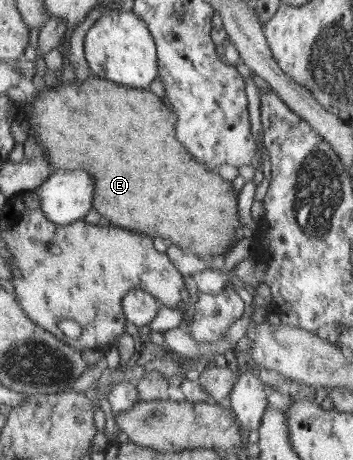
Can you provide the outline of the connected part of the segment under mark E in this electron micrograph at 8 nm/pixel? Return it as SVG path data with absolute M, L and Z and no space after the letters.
M90 76L87 80L75 81L69 83L60 79L58 81L52 82L48 80L48 86L43 88L38 94L34 93L32 103L26 102L23 105L24 112L29 109L32 112L32 117L30 117L30 129L28 131L28 137L34 136L36 142L40 144L38 148L42 148L46 152L46 156L50 158L50 166L55 170L60 170L60 168L70 168L70 170L86 170L94 176L96 184L94 186L94 210L104 216L107 220L111 222L111 225L118 226L122 229L127 229L130 231L136 231L138 234L144 234L145 236L151 237L162 237L169 240L170 244L175 244L176 246L185 250L185 248L194 248L198 257L203 259L211 259L216 256L226 256L230 250L238 243L236 239L236 229L242 229L242 222L240 222L240 216L238 216L238 192L234 191L234 186L232 182L224 180L219 173L213 172L210 174L210 170L206 170L204 164L198 166L198 162L194 162L194 158L190 158L190 154L186 154L186 150L182 150L180 142L174 138L174 108L170 110L164 106L163 100L160 100L156 95L152 94L149 89L134 89L127 88L124 86L116 85L112 82L100 79L96 76Z

